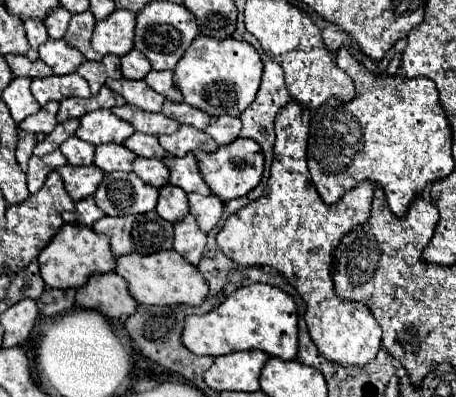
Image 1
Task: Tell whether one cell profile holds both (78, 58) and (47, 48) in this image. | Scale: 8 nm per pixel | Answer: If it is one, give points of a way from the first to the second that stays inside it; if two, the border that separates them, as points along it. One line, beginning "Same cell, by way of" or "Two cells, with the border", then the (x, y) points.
Same cell, by way of (62, 51)

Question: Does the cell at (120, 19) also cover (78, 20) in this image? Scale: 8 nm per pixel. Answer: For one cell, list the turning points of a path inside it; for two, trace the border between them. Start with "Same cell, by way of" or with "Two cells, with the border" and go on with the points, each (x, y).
Two cells, with the border (97, 22), (93, 30), (91, 46), (98, 53), (101, 53), (103, 56)

